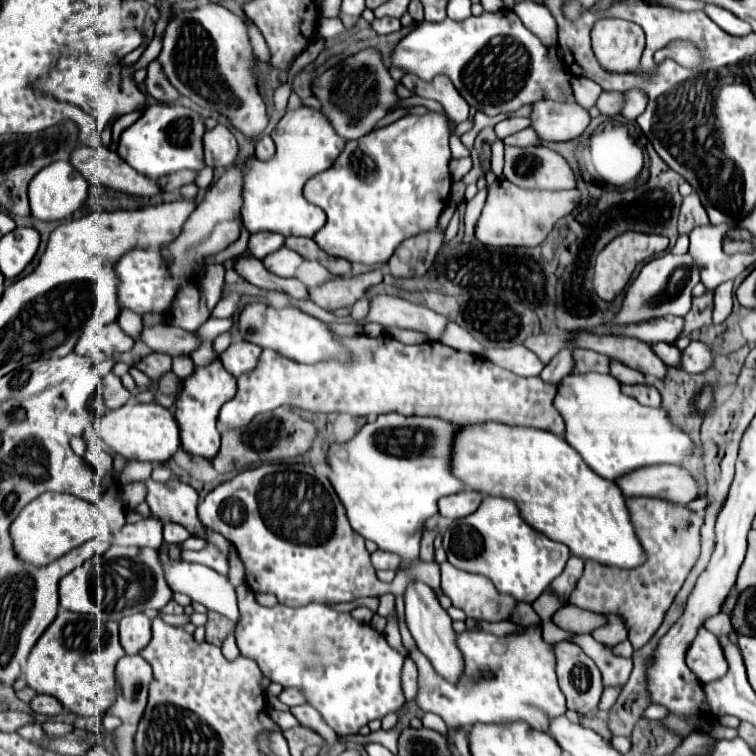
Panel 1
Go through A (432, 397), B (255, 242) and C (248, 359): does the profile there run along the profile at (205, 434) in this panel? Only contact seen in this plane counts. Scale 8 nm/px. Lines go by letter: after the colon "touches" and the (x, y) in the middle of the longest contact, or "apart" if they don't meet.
A: touches (232, 396)
B: apart
C: touches (226, 369)

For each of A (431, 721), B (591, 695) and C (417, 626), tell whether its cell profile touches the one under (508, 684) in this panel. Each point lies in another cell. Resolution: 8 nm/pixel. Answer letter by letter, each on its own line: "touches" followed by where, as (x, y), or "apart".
A: touches (440, 717)
B: touches (557, 678)
C: touches (434, 667)

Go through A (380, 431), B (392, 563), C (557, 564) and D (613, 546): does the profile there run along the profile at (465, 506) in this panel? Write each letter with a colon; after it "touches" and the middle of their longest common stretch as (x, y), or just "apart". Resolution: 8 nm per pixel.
A: touches (446, 496)
B: apart
C: touches (469, 513)
D: touches (475, 490)

